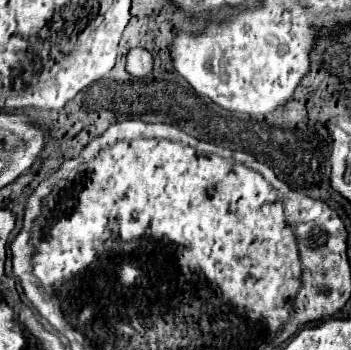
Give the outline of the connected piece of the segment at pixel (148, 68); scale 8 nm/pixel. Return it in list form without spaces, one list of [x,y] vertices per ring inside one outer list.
[[[132,48],[128,54],[128,62],[126,62],[126,70],[136,76],[136,78],[144,78],[148,74],[152,74],[152,54],[144,48]]]

